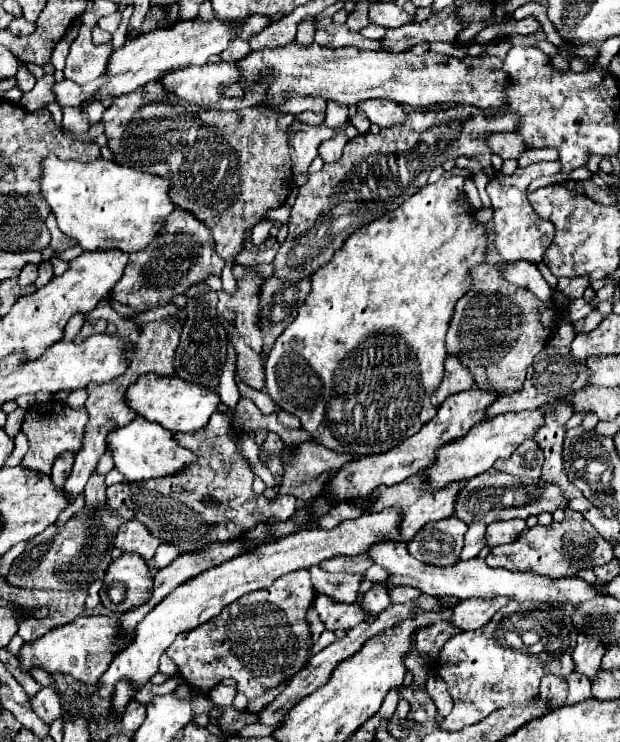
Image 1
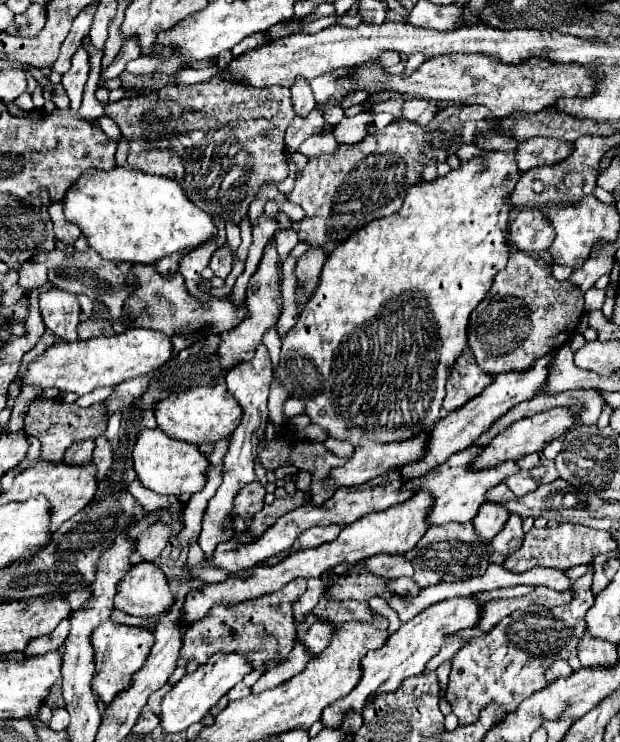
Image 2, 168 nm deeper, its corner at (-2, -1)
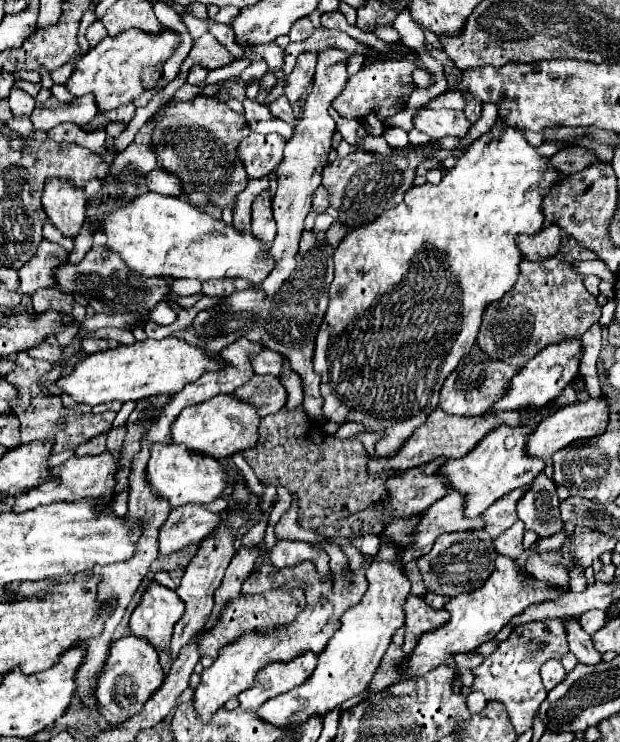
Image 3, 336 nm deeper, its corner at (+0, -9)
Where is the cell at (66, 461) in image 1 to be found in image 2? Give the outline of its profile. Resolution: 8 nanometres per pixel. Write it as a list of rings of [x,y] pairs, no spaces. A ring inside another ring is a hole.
[[[92,439],[76,441],[76,443],[72,443],[66,449],[64,461],[70,461],[70,463],[86,463],[86,461],[92,459],[92,451],[94,451],[94,441]]]

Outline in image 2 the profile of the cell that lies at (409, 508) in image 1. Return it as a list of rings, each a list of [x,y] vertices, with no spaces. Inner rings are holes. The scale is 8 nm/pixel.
[[[468,447],[460,453],[450,455],[442,465],[438,465],[434,469],[434,473],[428,473],[424,479],[414,479],[406,483],[406,489],[412,491],[430,491],[434,495],[434,507],[430,511],[428,523],[430,525],[442,525],[442,523],[450,523],[450,521],[458,521],[458,523],[468,523],[476,517],[478,509],[482,503],[486,503],[486,493],[504,483],[506,477],[514,475],[520,471],[520,467],[516,465],[516,461],[504,461],[496,467],[490,469],[474,469],[472,461],[482,453],[482,447]]]

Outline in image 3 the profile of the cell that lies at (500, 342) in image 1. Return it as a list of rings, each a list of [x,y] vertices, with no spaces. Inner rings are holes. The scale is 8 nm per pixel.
[[[554,257],[544,261],[522,259],[516,285],[500,301],[488,305],[478,333],[478,347],[490,359],[504,359],[508,365],[524,367],[540,349],[582,337],[598,319],[600,307],[596,297],[586,291],[582,275],[576,275],[570,263]]]

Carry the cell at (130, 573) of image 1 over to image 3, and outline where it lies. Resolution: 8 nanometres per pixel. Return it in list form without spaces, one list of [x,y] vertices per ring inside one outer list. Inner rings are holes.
[[[152,581],[146,587],[142,601],[130,617],[130,629],[136,637],[148,639],[154,647],[168,649],[172,627],[184,613],[184,603],[176,591]]]

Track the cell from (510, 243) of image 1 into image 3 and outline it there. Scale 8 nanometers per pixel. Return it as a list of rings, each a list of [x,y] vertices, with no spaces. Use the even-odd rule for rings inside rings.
[[[548,225],[548,227],[542,227],[540,233],[536,233],[536,235],[516,237],[516,243],[524,257],[528,257],[530,261],[542,261],[542,259],[552,257],[558,251],[558,247],[560,247],[558,235],[560,235],[558,227]]]

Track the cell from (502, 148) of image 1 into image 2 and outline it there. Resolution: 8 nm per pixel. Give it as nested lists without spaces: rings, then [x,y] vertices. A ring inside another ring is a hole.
[[[532,137],[518,145],[516,161],[522,171],[530,171],[534,167],[562,163],[572,153],[572,149],[574,149],[574,143],[568,143],[568,141]]]

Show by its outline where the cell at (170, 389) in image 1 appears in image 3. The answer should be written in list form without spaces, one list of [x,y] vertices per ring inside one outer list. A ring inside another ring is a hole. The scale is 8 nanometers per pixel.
[[[216,395],[200,405],[192,405],[182,409],[180,417],[172,423],[172,443],[186,445],[196,453],[204,453],[210,457],[232,457],[234,453],[242,453],[248,447],[254,447],[258,441],[258,423],[260,417],[250,403],[244,403],[232,395]]]

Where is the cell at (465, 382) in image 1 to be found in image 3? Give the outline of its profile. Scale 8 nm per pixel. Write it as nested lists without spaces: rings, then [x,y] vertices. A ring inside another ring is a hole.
[[[474,345],[474,349],[462,357],[460,365],[452,371],[448,381],[444,383],[444,389],[440,391],[440,409],[450,415],[464,415],[464,417],[474,417],[474,415],[484,415],[494,401],[498,401],[508,385],[508,381],[520,371],[520,367],[510,367],[502,361],[488,359],[480,347]]]

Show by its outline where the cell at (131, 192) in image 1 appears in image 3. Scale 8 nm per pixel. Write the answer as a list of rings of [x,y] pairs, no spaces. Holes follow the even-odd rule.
[[[144,193],[132,197],[132,201],[124,203],[120,209],[106,213],[102,219],[102,233],[106,235],[108,243],[106,247],[114,253],[118,253],[126,265],[132,269],[132,273],[140,273],[144,277],[194,277],[200,281],[206,279],[218,279],[218,277],[242,277],[250,283],[260,283],[272,269],[272,259],[268,255],[268,249],[252,237],[252,233],[240,233],[232,225],[226,225],[222,219],[210,217],[206,211],[190,205],[182,197],[172,195],[160,195],[160,193]]]

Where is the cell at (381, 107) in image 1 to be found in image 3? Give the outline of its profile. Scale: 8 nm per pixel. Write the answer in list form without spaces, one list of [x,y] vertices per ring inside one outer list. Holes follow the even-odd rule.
[[[422,107],[414,115],[414,127],[422,133],[428,133],[434,139],[442,139],[446,135],[464,137],[470,129],[470,121],[466,119],[464,111]]]

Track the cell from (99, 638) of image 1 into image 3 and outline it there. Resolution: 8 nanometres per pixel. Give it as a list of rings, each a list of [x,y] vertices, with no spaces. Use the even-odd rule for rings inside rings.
[[[128,635],[122,639],[112,641],[108,659],[104,663],[102,675],[98,677],[98,687],[96,687],[96,701],[98,701],[98,711],[100,715],[110,723],[118,725],[126,721],[128,717],[136,715],[144,701],[162,685],[164,681],[164,671],[158,661],[158,653],[148,641]]]

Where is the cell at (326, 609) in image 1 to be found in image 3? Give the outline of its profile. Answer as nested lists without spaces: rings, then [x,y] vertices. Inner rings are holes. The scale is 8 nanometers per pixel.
[[[312,651],[300,653],[300,657],[294,657],[288,663],[266,665],[264,671],[258,673],[254,687],[238,695],[240,709],[256,711],[266,699],[286,693],[296,685],[302,685],[312,675],[316,665],[318,665],[318,655]]]

